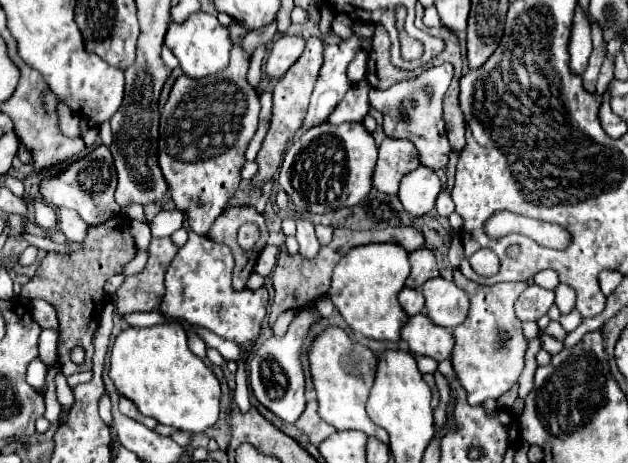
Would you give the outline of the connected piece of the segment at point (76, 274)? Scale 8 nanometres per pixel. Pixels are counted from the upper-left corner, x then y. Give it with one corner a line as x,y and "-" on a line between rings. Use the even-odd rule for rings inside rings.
113,216
105,224
89,226
87,238
83,240
83,250
75,254
59,254
59,252
47,252
41,266
37,268
35,276
23,284
21,294
17,296
23,300
23,304
31,300
45,300
57,310
57,318
61,324
61,334
65,338
73,336
73,348
81,346
85,350
85,362
75,364
75,368
63,368
63,372
81,372
91,370
91,356
93,356
93,334
99,324
99,316
105,302
103,286
111,274
119,274
123,266
137,254
135,240
131,236
129,220
123,216

